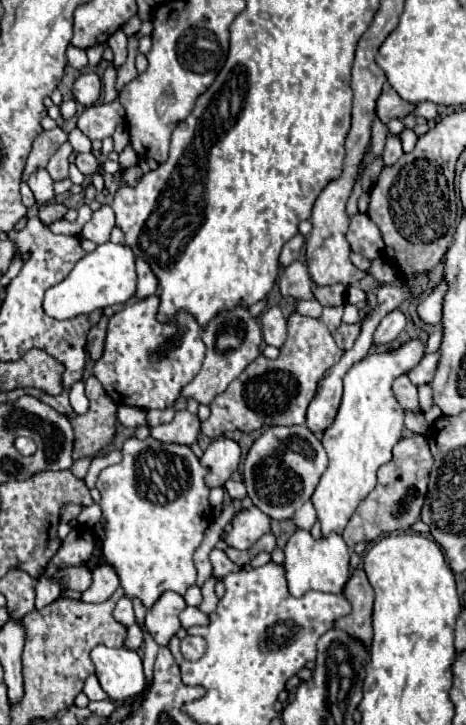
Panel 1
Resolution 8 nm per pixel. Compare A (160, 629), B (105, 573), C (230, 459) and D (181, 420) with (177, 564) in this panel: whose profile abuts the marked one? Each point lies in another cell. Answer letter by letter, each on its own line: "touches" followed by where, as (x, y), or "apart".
A: touches (162, 593)
B: touches (115, 572)
C: touches (205, 475)
D: touches (169, 442)

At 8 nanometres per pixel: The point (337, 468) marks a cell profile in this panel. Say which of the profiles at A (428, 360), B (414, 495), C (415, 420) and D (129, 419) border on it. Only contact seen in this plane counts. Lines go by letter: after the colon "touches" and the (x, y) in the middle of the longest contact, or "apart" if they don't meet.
A: touches (416, 364)
B: touches (375, 483)
C: touches (403, 419)
D: apart

